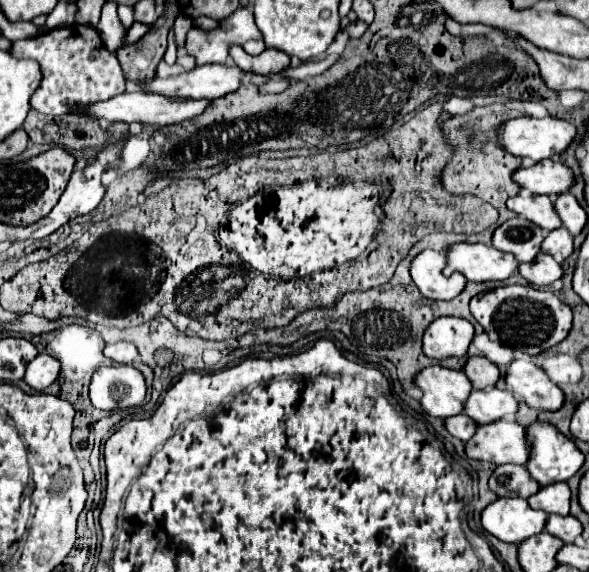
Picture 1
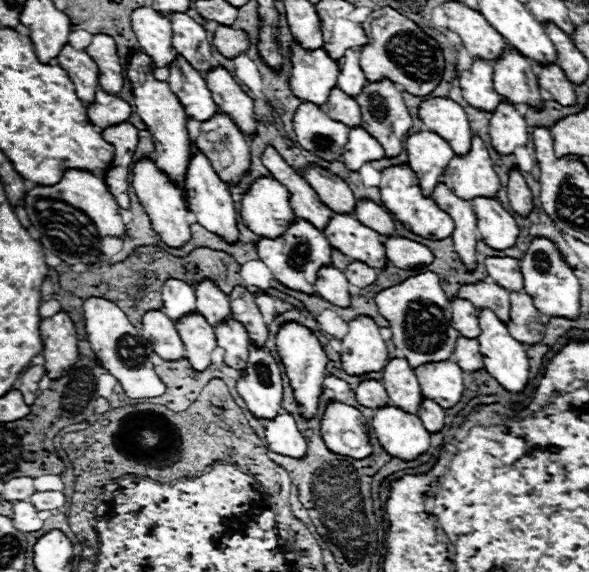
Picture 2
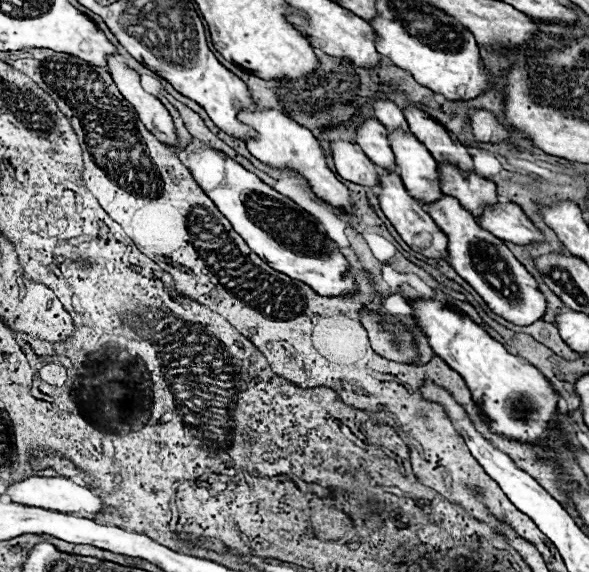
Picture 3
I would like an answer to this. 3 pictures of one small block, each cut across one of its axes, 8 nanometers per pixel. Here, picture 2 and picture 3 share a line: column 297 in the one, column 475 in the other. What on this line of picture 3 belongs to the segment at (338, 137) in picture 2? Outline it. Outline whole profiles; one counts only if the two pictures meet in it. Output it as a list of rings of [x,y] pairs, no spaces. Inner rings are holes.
[[[472,110],[470,122],[476,142],[506,142],[510,140],[510,130],[498,124],[498,120],[486,110]]]

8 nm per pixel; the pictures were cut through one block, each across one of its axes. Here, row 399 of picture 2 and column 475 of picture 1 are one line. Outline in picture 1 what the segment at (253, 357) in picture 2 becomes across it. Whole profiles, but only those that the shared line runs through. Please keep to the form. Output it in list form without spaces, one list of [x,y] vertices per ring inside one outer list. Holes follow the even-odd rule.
[[[456,242],[446,246],[446,268],[444,272],[460,272],[470,282],[506,280],[514,274],[518,262],[512,254],[500,252],[486,244]]]

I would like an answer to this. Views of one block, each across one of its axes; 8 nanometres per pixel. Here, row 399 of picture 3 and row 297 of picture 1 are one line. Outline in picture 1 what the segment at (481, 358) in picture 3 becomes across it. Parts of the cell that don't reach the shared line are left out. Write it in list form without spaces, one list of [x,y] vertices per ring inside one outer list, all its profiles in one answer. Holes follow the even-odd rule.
[[[518,284],[500,286],[474,296],[470,300],[470,312],[476,318],[476,322],[484,328],[484,332],[490,336],[490,340],[530,356],[540,354],[564,340],[568,328],[572,326],[570,306],[564,304],[554,292]]]

